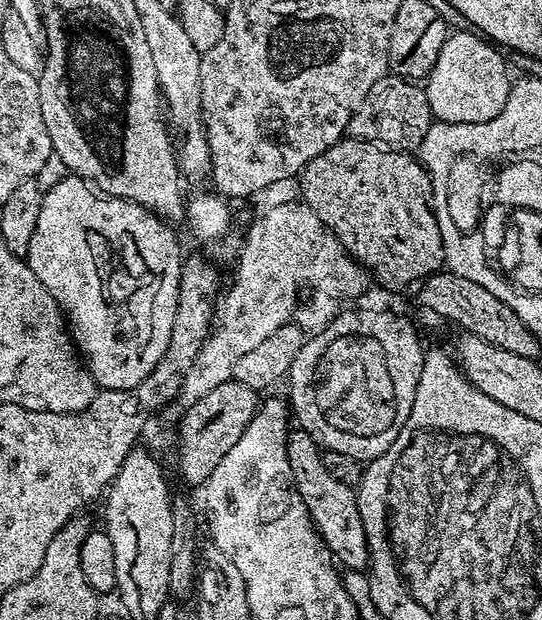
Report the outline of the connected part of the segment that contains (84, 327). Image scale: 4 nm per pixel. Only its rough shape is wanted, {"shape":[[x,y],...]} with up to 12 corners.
{"shape":[[79,176],[43,191],[26,261],[97,387],[162,360],[182,253]]}

